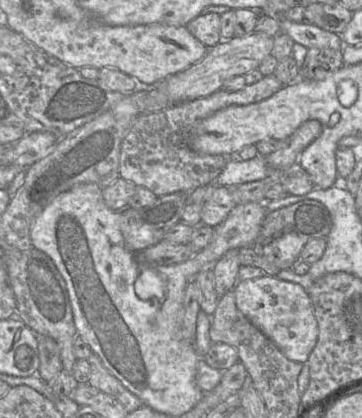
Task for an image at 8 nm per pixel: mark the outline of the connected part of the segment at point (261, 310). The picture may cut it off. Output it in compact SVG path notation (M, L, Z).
M276 276L238 281L233 289L238 310L289 359L305 363L316 345L318 324L307 291Z

